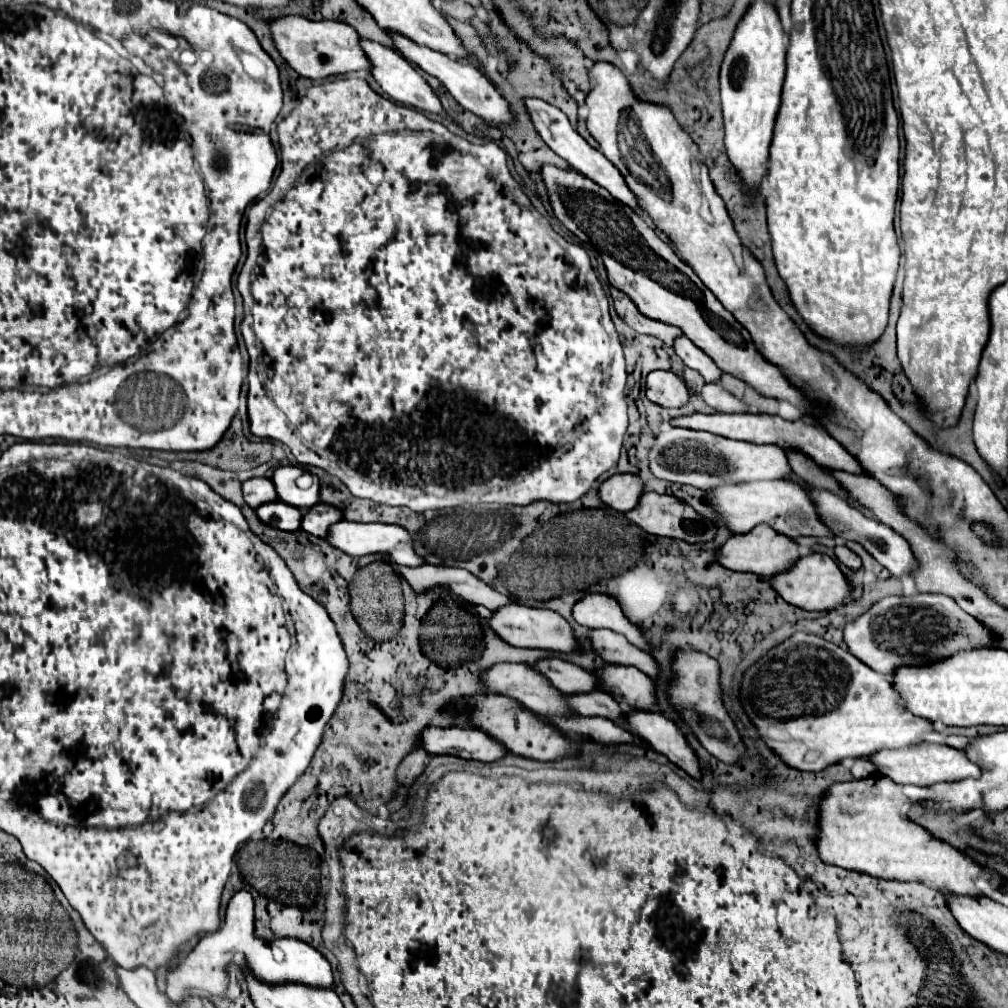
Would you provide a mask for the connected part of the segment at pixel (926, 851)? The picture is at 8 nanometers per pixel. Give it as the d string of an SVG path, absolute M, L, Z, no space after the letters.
M878 775L830 785L818 805L818 831L814 837L818 857L842 869L868 873L880 879L920 881L932 889L948 889L958 895L980 895L972 877L986 879L994 889L1002 885L1000 875L980 867L964 851L934 839L920 825L904 819L900 813L908 803L910 799L902 795L900 785Z

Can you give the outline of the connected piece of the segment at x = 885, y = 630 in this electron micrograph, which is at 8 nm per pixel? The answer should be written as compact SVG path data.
M918 593L912 597L884 597L876 601L866 613L844 627L844 641L848 651L864 661L870 669L882 675L890 675L890 669L894 669L894 665L922 665L936 661L938 657L948 657L948 653L954 651L984 649L992 641L992 633L986 633L986 629L982 629L982 625L978 625L974 617L966 617L966 613L962 613L962 609L958 609L958 605L954 605L954 601L950 601L948 597Z

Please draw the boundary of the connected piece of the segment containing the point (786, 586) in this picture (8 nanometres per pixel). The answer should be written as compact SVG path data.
M810 553L806 557L800 557L786 571L772 575L770 585L786 603L806 611L830 611L842 605L850 593L850 587L846 585L846 579L838 569L838 563L824 553Z

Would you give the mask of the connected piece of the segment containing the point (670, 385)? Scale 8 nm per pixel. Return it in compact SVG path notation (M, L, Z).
M652 371L646 377L646 397L660 407L682 407L688 401L688 393L682 381L664 371Z

